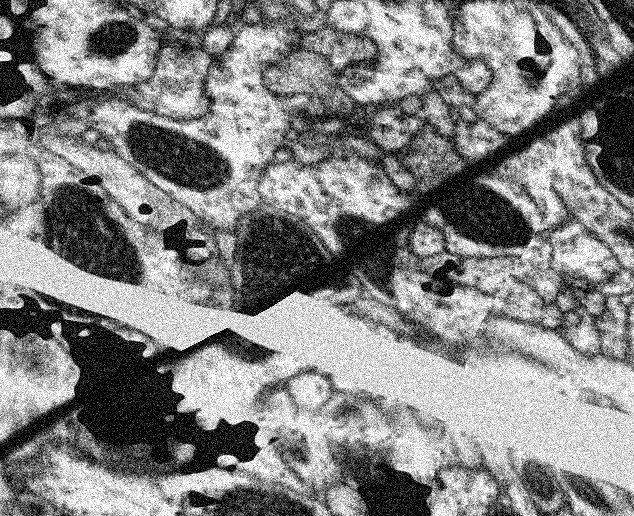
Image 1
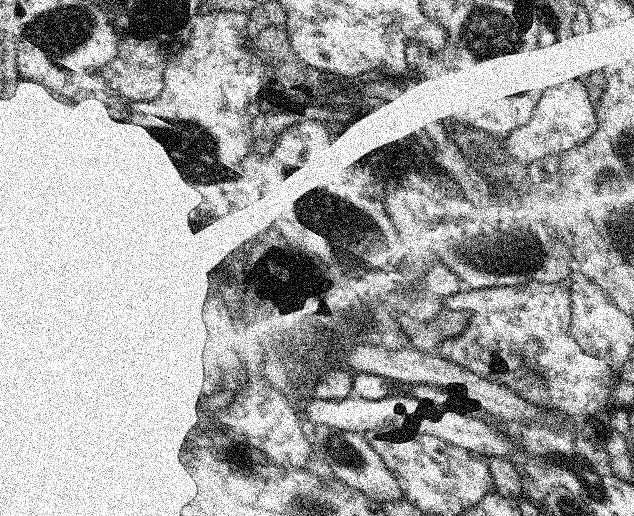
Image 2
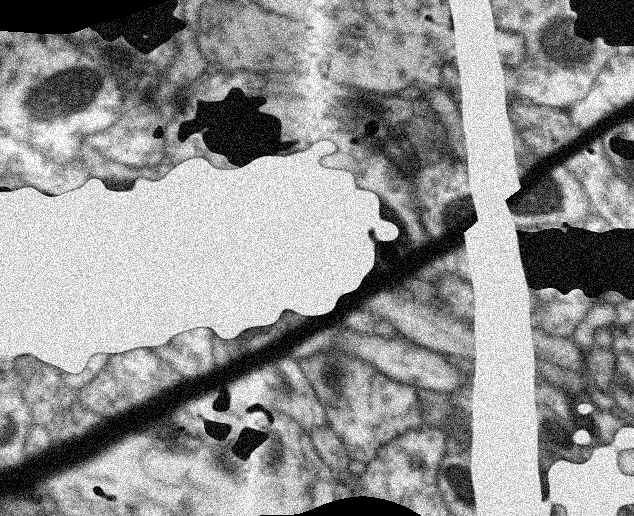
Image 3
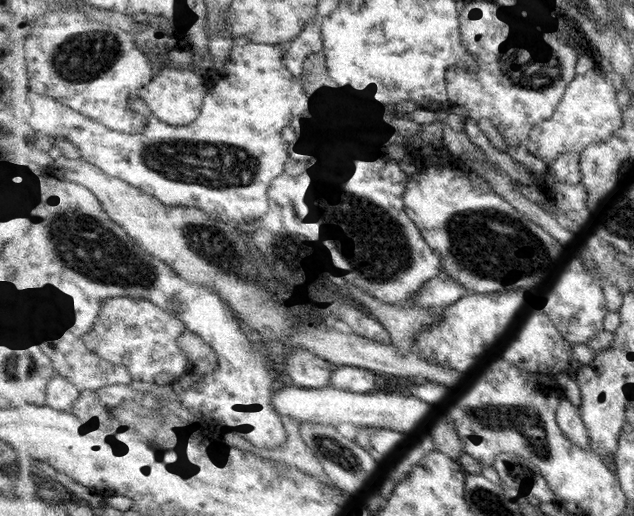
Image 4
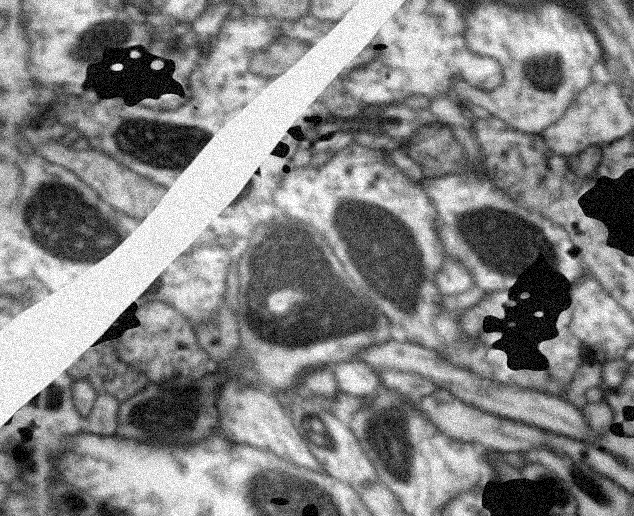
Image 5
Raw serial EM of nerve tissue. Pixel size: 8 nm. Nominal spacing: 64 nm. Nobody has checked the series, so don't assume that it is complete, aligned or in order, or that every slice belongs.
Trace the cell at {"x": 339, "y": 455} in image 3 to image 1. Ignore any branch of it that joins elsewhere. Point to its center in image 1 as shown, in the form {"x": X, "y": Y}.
{"x": 350, "y": 506}

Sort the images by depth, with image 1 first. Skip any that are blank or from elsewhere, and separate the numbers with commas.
1, 5, 3, 2, 4

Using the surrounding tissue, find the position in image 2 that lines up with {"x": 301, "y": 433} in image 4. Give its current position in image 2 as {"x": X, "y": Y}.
{"x": 319, "y": 443}

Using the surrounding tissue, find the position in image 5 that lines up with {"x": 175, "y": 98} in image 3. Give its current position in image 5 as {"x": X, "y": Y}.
{"x": 197, "y": 47}

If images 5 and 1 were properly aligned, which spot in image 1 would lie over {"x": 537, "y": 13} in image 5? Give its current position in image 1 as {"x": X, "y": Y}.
{"x": 523, "y": 11}

